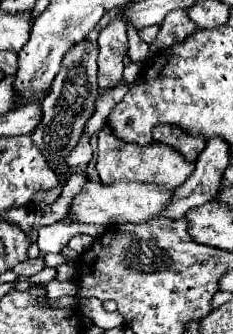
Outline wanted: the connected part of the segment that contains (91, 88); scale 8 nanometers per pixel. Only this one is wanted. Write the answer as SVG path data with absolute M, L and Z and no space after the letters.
M81 41L63 57L61 71L57 73L49 93L41 101L41 121L33 131L37 135L39 151L43 153L43 157L47 159L47 165L57 173L57 177L63 185L67 185L67 181L69 181L67 171L71 169L65 163L65 159L71 155L79 137L83 135L87 119L95 113L95 99L97 99L97 93L99 93L97 53L99 53L99 49L95 45L89 45L87 41Z

